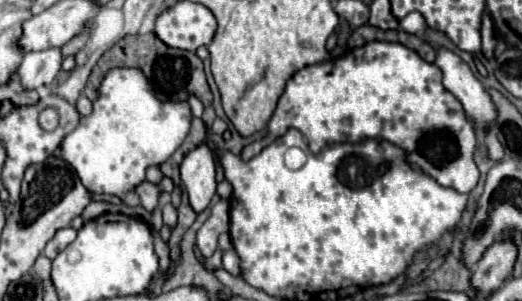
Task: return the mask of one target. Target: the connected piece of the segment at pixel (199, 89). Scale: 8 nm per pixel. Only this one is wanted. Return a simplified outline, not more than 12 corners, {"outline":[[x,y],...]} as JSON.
{"outline":[[126,36],[96,62],[84,94],[110,68],[138,68],[160,100],[212,104],[202,60],[154,36]]}

